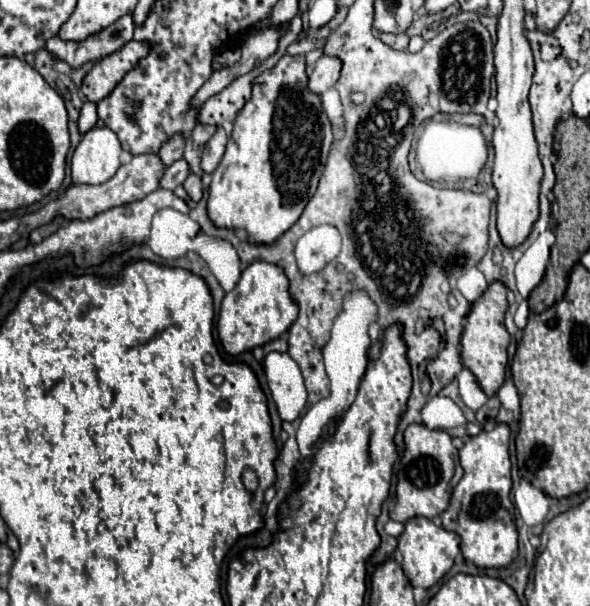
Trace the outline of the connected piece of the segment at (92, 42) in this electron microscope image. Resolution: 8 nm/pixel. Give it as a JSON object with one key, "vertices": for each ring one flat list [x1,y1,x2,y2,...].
{"vertices":[[121,16,115,24,107,26,103,32,89,36,83,42,63,42,61,38,53,36,45,42,45,50,55,58,67,62,71,68,79,68,85,62,95,62,111,52,119,50,127,40,133,38,133,16]]}

